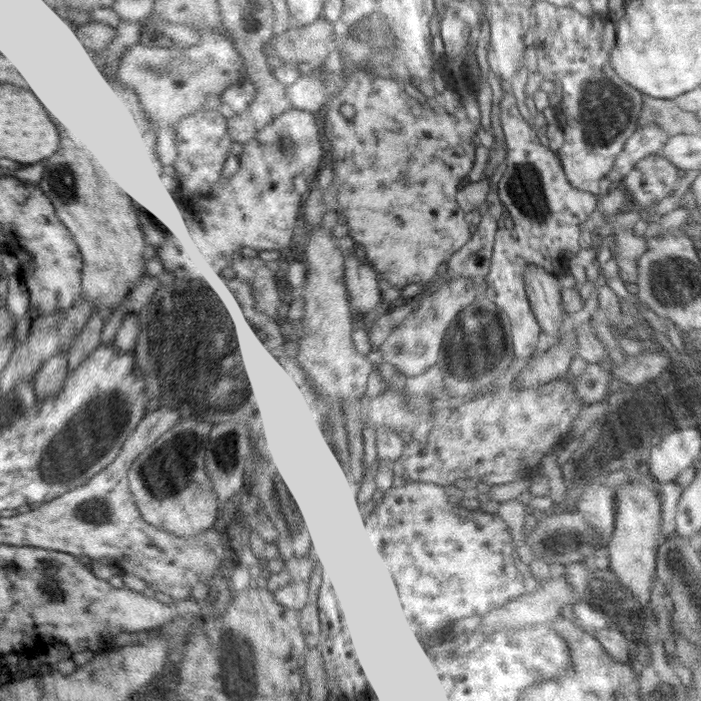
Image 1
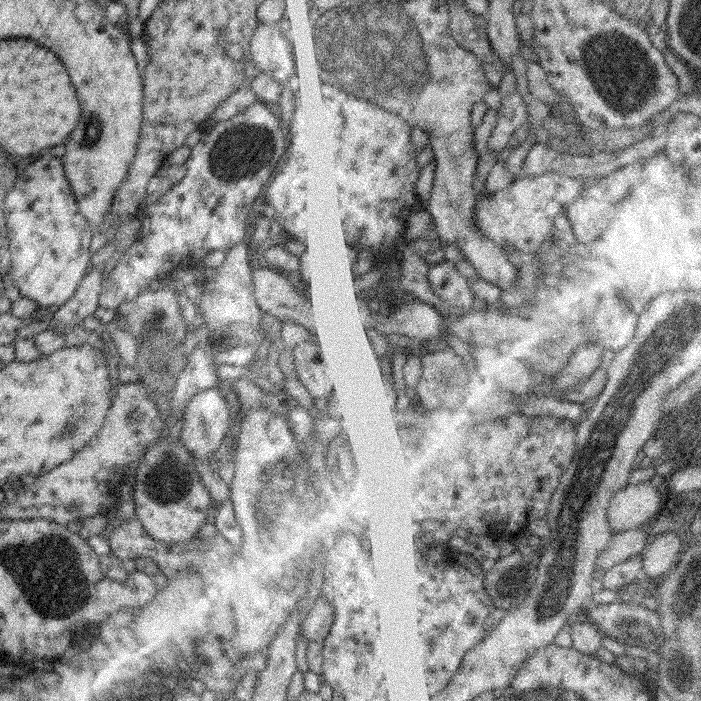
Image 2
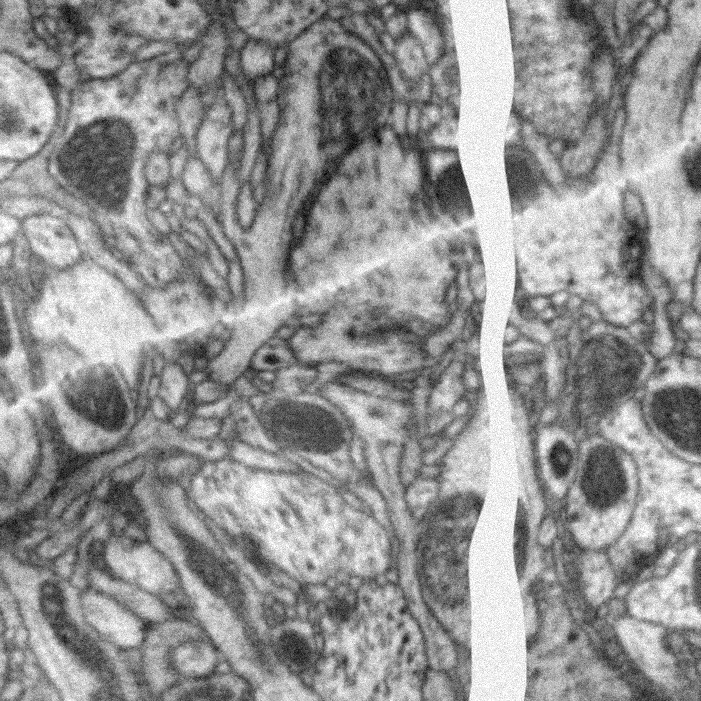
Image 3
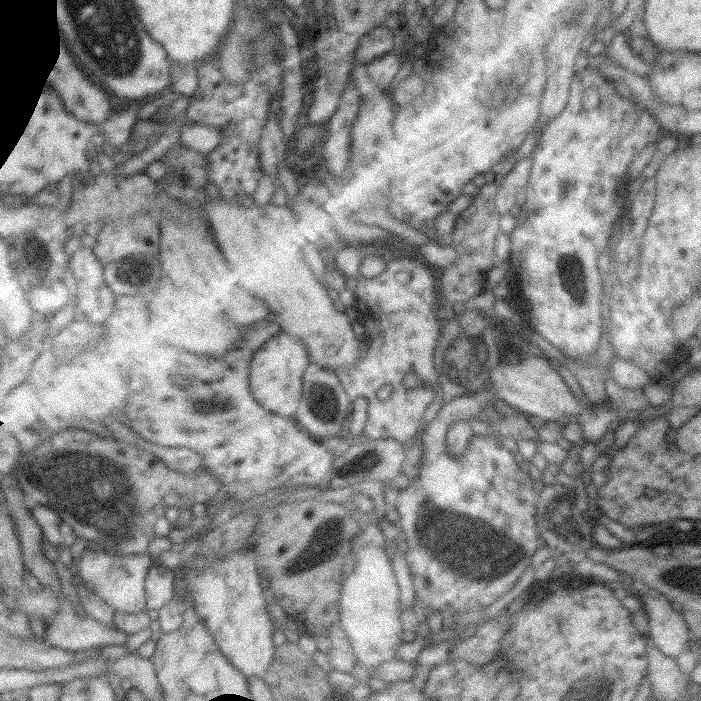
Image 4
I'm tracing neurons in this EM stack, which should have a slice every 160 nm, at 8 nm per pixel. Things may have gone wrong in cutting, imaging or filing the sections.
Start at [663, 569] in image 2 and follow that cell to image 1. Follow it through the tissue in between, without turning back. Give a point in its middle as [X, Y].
[699, 501]

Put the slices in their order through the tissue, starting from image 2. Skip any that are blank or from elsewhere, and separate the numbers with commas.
2, 3, 1, 4

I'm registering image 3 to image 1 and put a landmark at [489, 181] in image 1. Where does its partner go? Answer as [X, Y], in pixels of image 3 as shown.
[247, 290]

